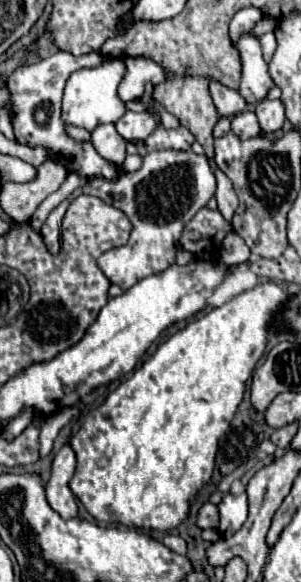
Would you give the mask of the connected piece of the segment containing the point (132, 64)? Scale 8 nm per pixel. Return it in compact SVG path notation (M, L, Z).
M124 58L126 62L126 76L122 78L120 86L118 86L118 98L122 102L126 100L138 100L144 92L146 82L152 84L160 84L164 82L166 72L162 72L162 68L158 68L158 64L154 64L152 60L146 58Z

